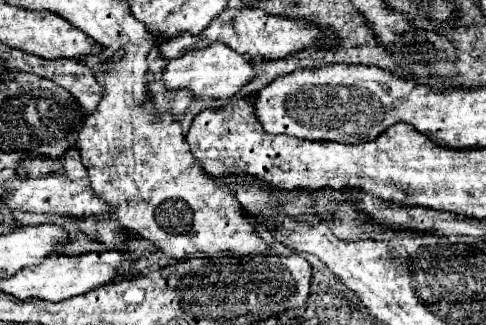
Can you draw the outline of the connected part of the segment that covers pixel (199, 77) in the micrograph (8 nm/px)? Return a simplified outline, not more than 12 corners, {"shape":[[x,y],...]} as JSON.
{"shape":[[226,44],[170,60],[168,90],[232,98],[254,80],[252,60]]}

